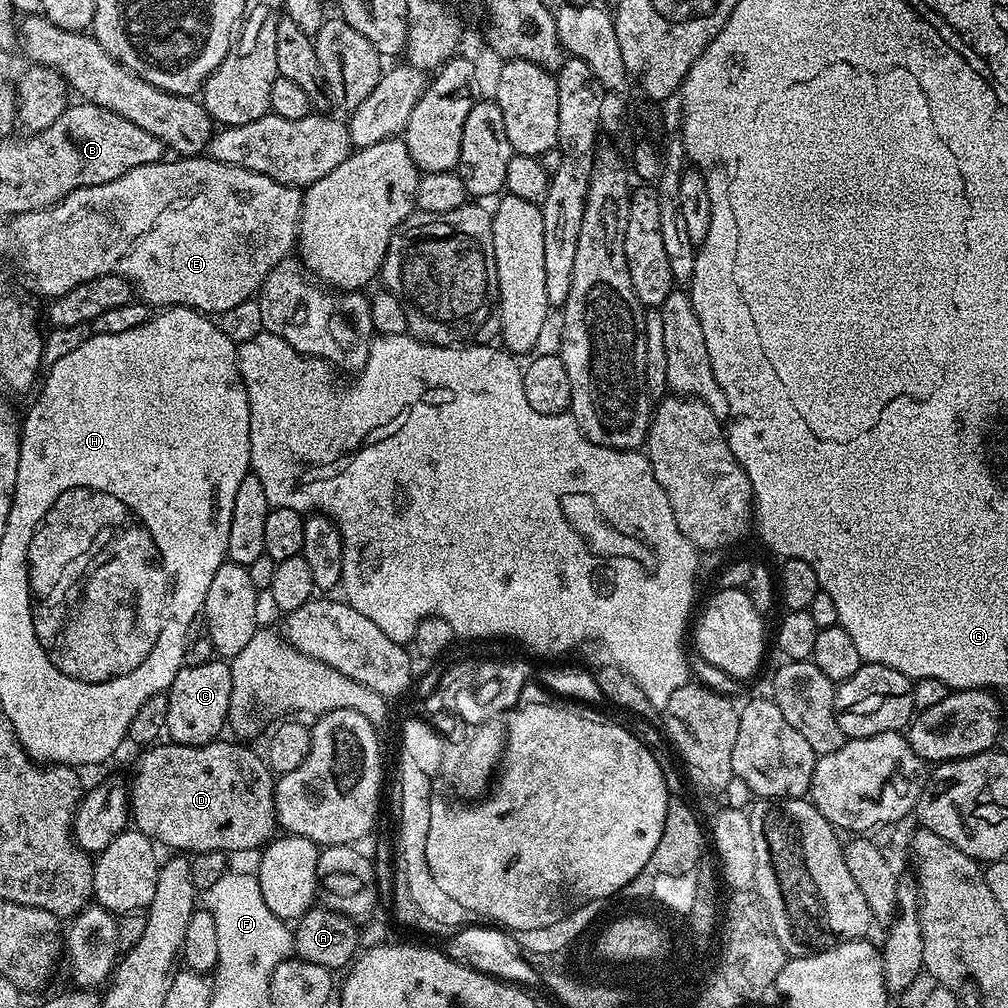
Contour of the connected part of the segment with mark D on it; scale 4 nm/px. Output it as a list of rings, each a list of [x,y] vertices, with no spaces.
[[[224,738],[217,739],[211,744],[173,744],[171,742],[160,742],[149,747],[148,752],[136,764],[136,773],[130,779],[130,820],[139,831],[151,838],[157,845],[165,844],[180,854],[195,854],[197,852],[222,852],[229,854],[235,852],[248,852],[251,848],[260,850],[265,847],[277,835],[278,821],[276,818],[276,785],[274,773],[268,767],[265,757],[240,744],[227,744]]]

